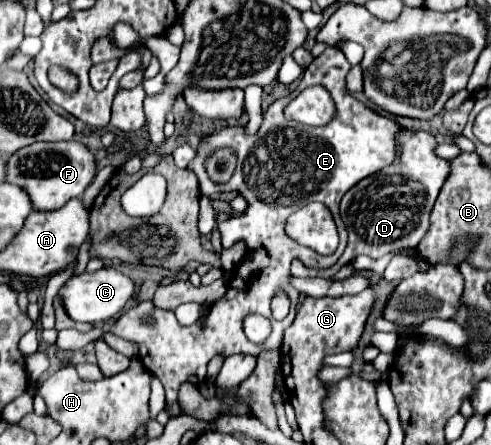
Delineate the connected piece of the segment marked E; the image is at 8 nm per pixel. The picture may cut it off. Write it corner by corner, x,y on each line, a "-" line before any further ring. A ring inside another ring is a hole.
327,48
323,54
311,60
307,66
299,86
289,92
287,96
275,100
267,112
263,112
263,124
259,132
253,136
245,136
243,126
215,126
199,144
195,158
189,162
189,170
195,172
199,178
201,194
215,194
215,192
237,192
247,200
247,210
223,222
219,228
221,232
221,246
223,250
231,248
235,242
245,244
245,256
241,264
235,268
227,284
227,294
209,306
209,314
203,322
195,322
191,326
181,326
171,310
155,308
151,300
139,302
137,306
125,310
109,328
111,334
131,340
139,346
139,356
145,368
157,376
167,394
167,414
169,418
177,418
181,414
181,406
177,400
179,386
189,382
193,386
201,386
207,378
207,364
213,356
231,356
231,354
259,354
265,348
279,346
283,338
283,330
293,322
299,305
299,291
289,283
289,266
295,258
303,260
309,268
329,268
333,266
339,256
343,254
348,242
345,223
339,213
341,196
355,186
359,180
367,178
369,174
379,172
383,166
389,166
395,160
395,130
401,126
377,112
369,110
363,102
355,100
347,94
345,76
351,70
351,64
343,56
339,48
-
309,86
323,86
333,102
337,104
337,116
325,126
305,126
305,124
279,124
279,110
283,110
301,90
-
219,144
231,144
237,150
239,162
233,178
229,184
213,184
207,178
203,162
211,150
-
307,202
323,202
333,212
333,218
338,228
339,244
337,252
331,256
315,254
315,250
307,250
301,244
291,242
287,238
283,226
287,216
307,204
-
275,288
283,288
291,298
291,312
285,320
273,320
269,302
273,298
-
145,314
153,314
155,324
147,326
141,318
-
247,314
263,314
271,320
273,332
263,344
253,344
243,334
243,318
-
195,378
195,380
193,380

